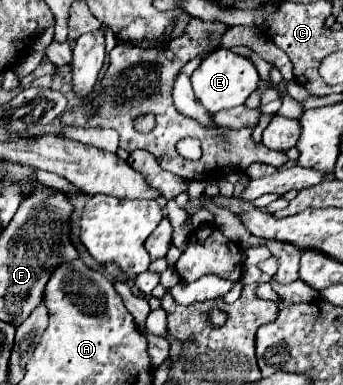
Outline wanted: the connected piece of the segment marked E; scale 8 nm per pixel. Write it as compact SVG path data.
M216 49L212 51L202 63L200 67L192 73L192 87L194 93L198 97L198 101L210 111L210 113L218 113L222 109L230 109L236 105L242 105L248 95L258 87L258 71L254 67L254 63L246 57L240 57L236 53L232 53L230 49Z

